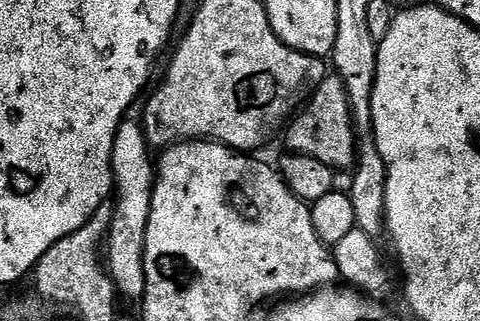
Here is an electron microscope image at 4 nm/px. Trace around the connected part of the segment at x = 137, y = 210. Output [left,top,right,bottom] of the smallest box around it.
[104,117,156,301]

